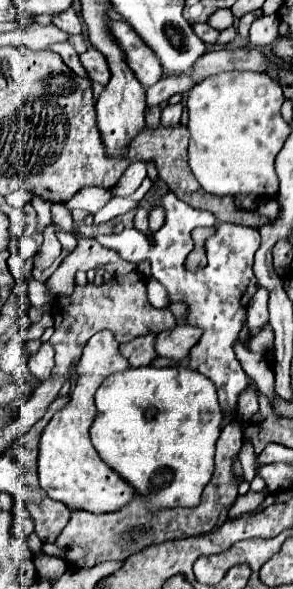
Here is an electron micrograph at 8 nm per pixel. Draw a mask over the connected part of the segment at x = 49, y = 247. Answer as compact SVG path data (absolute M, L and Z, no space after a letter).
M49 225L45 231L43 231L43 243L33 259L33 267L37 269L47 269L61 253L61 243L57 241L55 237L55 227Z

